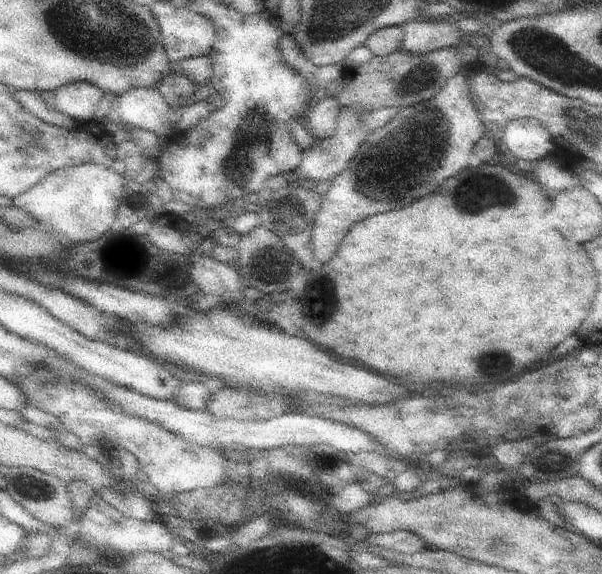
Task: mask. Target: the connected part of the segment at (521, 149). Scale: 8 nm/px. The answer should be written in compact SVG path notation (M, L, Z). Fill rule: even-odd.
M518 118L506 126L500 146L511 151L522 165L531 165L554 153L556 144L549 127L539 119Z

